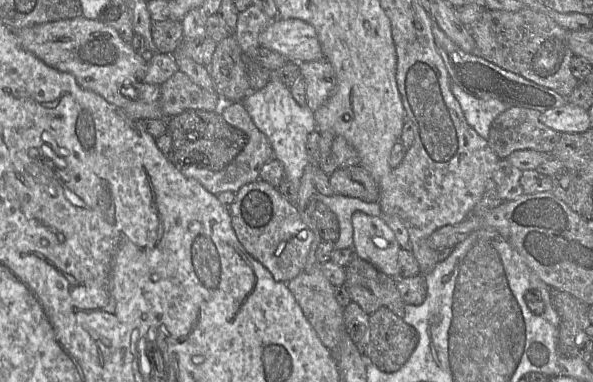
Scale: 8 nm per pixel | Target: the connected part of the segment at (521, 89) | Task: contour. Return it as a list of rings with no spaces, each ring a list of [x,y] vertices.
[[[432,19],[431,25],[436,49],[443,59],[451,82],[457,84],[468,94],[479,99],[500,100],[508,104],[510,108],[522,107],[534,109],[541,113],[568,103],[567,97],[550,88],[540,86],[518,74],[507,71],[479,54],[464,52],[446,36],[434,19]]]

